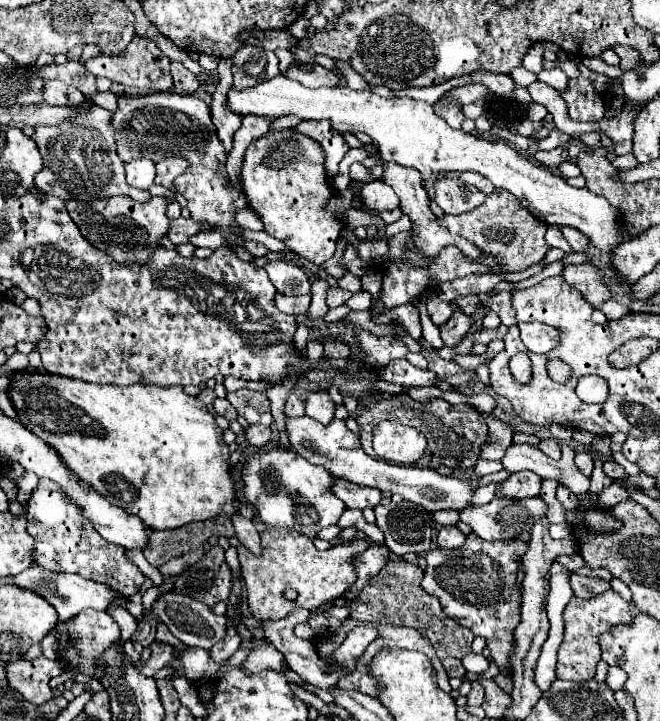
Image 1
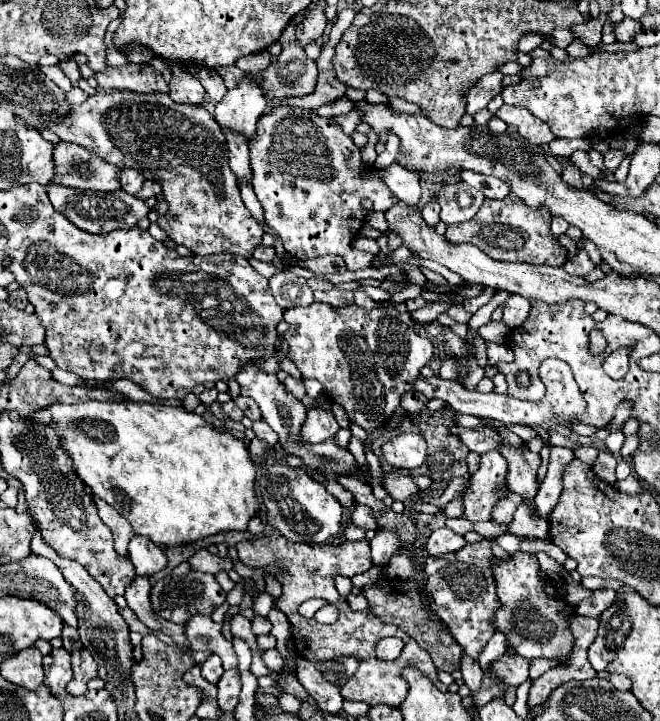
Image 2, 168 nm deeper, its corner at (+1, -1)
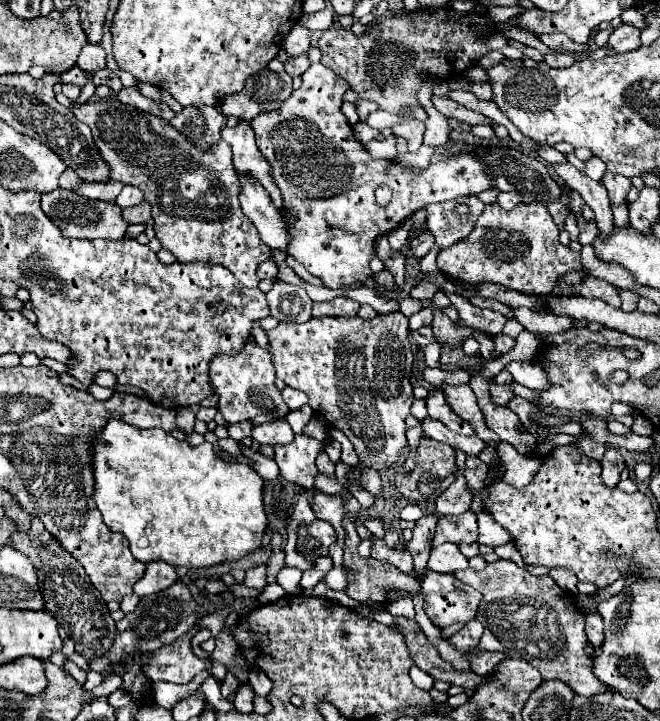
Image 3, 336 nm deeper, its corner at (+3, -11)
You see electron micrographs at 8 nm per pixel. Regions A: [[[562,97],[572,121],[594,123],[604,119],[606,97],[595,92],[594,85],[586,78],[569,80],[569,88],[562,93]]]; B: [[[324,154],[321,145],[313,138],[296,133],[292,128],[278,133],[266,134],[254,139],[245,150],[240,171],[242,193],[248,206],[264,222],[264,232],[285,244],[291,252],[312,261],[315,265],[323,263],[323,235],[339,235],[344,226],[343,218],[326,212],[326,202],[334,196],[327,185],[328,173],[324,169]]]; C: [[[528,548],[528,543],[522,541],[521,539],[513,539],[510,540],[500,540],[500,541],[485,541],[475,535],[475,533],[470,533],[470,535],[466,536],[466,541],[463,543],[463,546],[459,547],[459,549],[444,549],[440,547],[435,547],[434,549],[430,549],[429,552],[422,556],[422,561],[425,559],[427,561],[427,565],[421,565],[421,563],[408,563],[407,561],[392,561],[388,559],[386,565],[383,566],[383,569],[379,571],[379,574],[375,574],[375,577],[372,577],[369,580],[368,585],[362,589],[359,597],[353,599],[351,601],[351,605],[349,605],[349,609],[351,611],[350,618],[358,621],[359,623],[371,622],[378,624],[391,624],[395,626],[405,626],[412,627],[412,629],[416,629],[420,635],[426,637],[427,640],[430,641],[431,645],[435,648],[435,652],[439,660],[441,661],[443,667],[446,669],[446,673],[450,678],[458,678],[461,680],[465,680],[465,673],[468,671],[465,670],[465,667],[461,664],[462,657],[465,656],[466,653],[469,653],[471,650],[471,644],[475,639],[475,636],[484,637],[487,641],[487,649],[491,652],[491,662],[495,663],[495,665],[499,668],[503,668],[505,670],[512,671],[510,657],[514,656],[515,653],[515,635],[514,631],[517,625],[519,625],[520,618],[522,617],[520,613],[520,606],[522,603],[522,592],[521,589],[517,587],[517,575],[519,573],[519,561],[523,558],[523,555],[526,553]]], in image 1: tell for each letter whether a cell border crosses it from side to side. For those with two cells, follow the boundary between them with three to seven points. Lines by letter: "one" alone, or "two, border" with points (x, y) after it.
A: one
B: one
C: two, border (423, 565), (423, 576), (420, 586), (438, 601), (446, 614), (476, 635)

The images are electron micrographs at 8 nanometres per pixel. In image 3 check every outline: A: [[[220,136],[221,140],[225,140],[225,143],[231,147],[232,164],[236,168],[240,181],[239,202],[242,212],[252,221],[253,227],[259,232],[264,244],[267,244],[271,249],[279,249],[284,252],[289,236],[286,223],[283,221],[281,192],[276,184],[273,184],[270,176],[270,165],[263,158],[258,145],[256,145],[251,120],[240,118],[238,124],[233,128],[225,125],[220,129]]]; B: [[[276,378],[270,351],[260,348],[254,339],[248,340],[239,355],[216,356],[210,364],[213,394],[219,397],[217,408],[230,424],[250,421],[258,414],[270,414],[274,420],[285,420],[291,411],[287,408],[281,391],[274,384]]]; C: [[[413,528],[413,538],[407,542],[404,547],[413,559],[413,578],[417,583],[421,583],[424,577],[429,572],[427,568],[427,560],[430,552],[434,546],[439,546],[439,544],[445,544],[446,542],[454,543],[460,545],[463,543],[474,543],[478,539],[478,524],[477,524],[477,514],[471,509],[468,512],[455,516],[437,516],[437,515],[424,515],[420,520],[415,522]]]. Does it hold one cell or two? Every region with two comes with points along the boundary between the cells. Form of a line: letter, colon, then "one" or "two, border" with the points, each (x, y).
A: two, border (238, 173), (248, 172), (265, 189), (271, 201), (281, 212)
B: one
C: two, border (439, 516), (431, 540), (432, 547)

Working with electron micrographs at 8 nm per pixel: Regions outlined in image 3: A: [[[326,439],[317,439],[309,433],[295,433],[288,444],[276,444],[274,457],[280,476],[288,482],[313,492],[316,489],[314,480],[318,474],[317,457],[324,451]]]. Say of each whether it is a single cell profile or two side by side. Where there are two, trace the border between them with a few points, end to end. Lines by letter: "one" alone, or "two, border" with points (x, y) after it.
A: one

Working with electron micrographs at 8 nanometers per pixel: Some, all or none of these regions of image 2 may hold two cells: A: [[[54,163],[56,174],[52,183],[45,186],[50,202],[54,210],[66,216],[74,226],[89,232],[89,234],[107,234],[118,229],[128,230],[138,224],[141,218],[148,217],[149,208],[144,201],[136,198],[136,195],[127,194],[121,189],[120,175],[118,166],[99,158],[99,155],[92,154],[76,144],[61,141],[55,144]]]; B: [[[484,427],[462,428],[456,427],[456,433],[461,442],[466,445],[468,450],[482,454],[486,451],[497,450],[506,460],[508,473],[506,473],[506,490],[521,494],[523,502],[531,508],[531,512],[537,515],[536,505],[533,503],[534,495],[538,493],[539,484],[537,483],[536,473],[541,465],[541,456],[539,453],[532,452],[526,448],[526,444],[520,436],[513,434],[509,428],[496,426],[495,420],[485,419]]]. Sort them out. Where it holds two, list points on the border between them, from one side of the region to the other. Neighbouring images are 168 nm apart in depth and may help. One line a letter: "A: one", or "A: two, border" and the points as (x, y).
A: two, border (52, 183), (96, 191), (120, 189)
B: two, border (484, 427), (487, 426), (499, 436), (500, 440), (497, 449)

